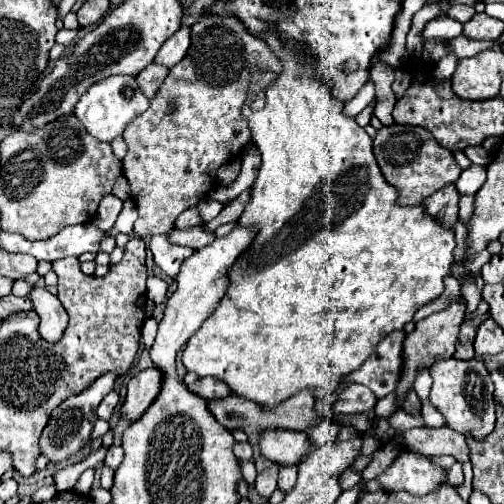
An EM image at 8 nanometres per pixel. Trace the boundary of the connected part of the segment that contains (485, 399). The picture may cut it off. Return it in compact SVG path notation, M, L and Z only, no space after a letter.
M455 358L439 360L431 368L433 388L431 388L431 404L443 414L445 426L475 440L487 438L495 428L495 400L493 400L493 380L487 372L485 364L479 360L459 362Z

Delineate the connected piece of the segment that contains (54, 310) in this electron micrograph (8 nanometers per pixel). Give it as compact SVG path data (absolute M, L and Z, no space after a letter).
M35 288L29 298L35 302L35 312L41 318L39 324L39 336L49 342L55 344L59 342L59 338L63 336L69 316L63 308L63 304L59 302L59 298L55 294L51 294L47 288Z

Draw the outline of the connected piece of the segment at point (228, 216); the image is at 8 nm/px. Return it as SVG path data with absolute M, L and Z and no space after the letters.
M247 190L247 192L243 192L243 194L239 194L231 204L227 204L227 206L221 210L221 214L219 214L217 218L213 218L211 222L205 222L207 230L215 232L215 230L217 230L217 226L237 220L237 218L239 218L239 214L243 212L243 206L247 204L247 200L249 200L249 190Z

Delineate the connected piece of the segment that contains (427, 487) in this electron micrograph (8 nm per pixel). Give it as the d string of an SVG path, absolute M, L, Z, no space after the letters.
M401 454L387 468L385 474L377 478L377 482L387 492L405 490L409 494L429 494L435 486L441 486L443 468L435 466L429 456L423 454Z

